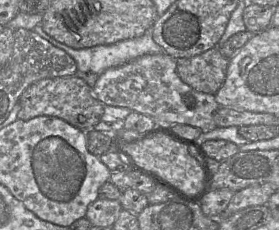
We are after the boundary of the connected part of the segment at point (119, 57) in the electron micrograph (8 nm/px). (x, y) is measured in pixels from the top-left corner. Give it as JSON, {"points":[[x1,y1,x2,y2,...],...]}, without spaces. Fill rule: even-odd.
{"points":[[41,23,33,30,52,45,70,55,75,60,79,72,92,72,100,75,111,67,120,66,141,56,163,54,151,33,110,45,74,49,48,35,43,30],[152,42,158,45,158,48]]}

